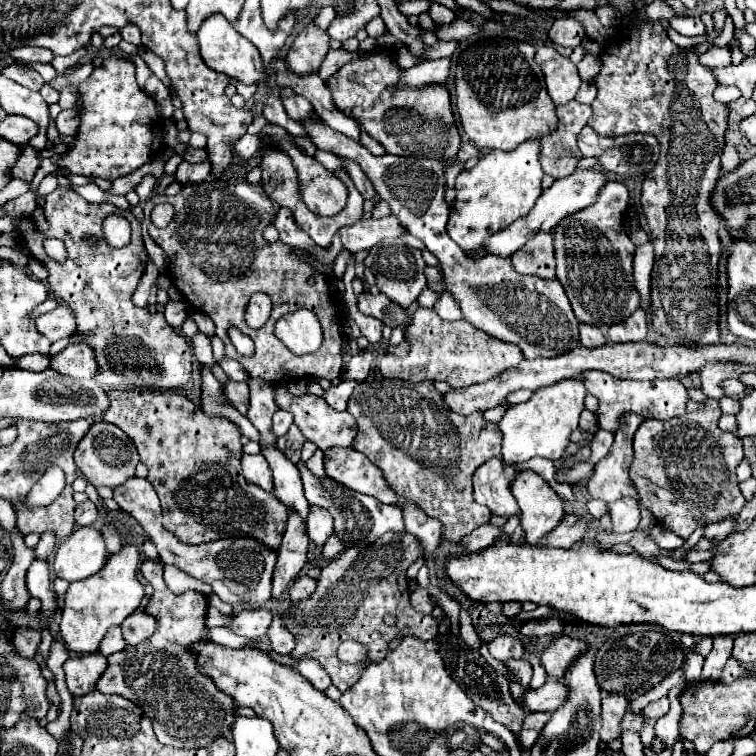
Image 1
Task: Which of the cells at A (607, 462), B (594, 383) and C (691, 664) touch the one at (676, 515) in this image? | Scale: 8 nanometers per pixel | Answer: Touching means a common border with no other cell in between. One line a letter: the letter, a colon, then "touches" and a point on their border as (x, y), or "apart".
A: touches (632, 459)
B: touches (669, 418)
C: apart

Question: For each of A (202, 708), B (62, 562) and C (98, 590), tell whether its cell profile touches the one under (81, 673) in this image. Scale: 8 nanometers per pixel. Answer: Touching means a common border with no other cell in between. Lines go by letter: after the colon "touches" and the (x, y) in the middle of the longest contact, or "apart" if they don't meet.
A: touches (101, 674)
B: apart
C: touches (88, 653)

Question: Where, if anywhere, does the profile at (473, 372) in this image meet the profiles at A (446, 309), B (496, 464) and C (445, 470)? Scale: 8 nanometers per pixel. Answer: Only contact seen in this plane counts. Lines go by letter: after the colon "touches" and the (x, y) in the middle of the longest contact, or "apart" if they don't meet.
A: touches (444, 319)
B: apart
C: touches (407, 380)

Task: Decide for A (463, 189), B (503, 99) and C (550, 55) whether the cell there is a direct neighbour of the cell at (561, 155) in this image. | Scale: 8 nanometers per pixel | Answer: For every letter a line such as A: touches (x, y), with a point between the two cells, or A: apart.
A: touches (539, 157)
B: touches (555, 124)
C: touches (566, 103)

